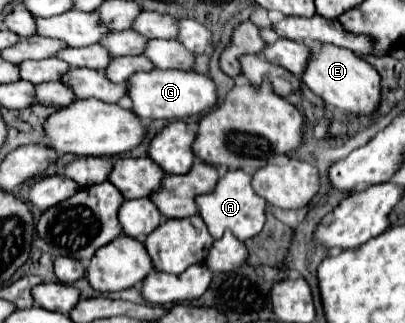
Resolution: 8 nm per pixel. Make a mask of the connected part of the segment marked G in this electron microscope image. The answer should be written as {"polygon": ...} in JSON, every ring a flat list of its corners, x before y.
{"polygon":[[149,70,137,72,129,78,129,98,133,100,131,110,139,114,139,118,165,118,179,120,189,118,201,112,209,112,217,104,217,88,215,82,207,74,199,72,183,72,183,70]]}

